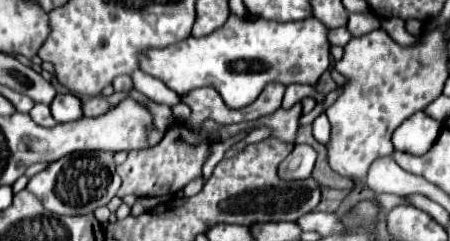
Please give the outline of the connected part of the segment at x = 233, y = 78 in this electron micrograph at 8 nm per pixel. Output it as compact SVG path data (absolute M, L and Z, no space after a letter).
M228 17L224 27L206 37L188 37L166 49L150 49L142 57L140 69L164 81L178 95L192 89L214 87L228 107L250 105L268 83L316 85L330 65L328 29L314 17L302 21L264 21L258 17Z

